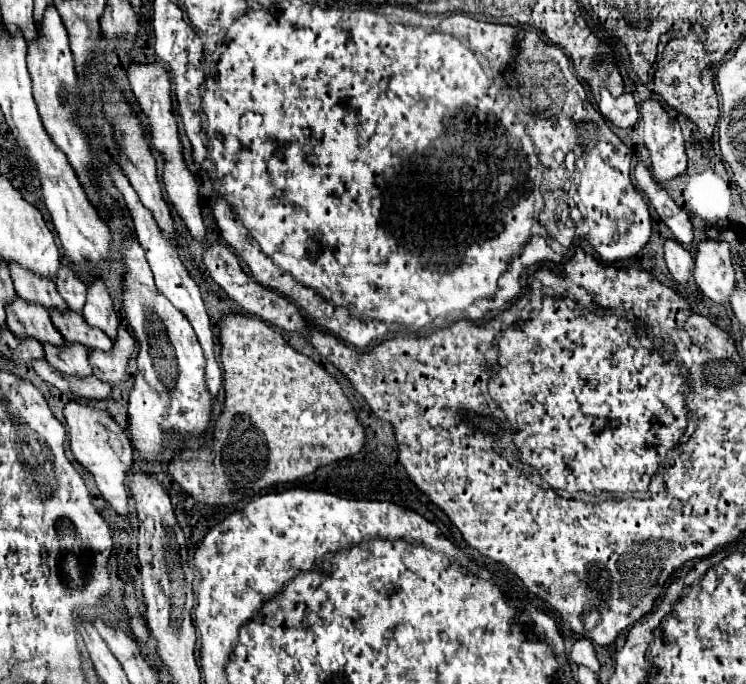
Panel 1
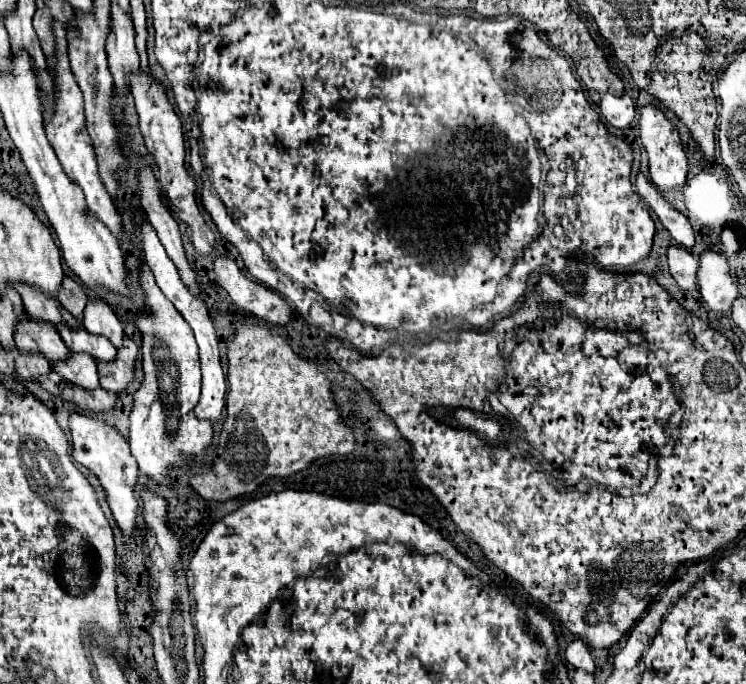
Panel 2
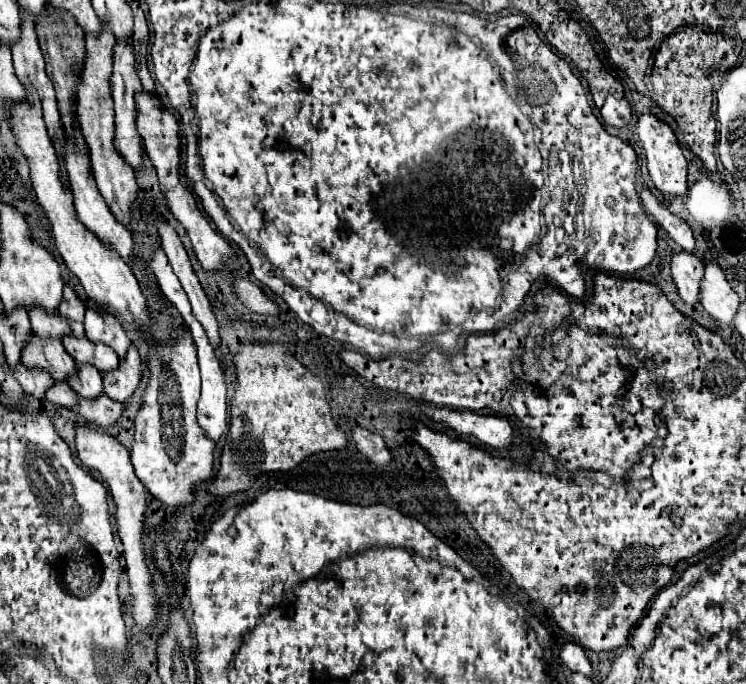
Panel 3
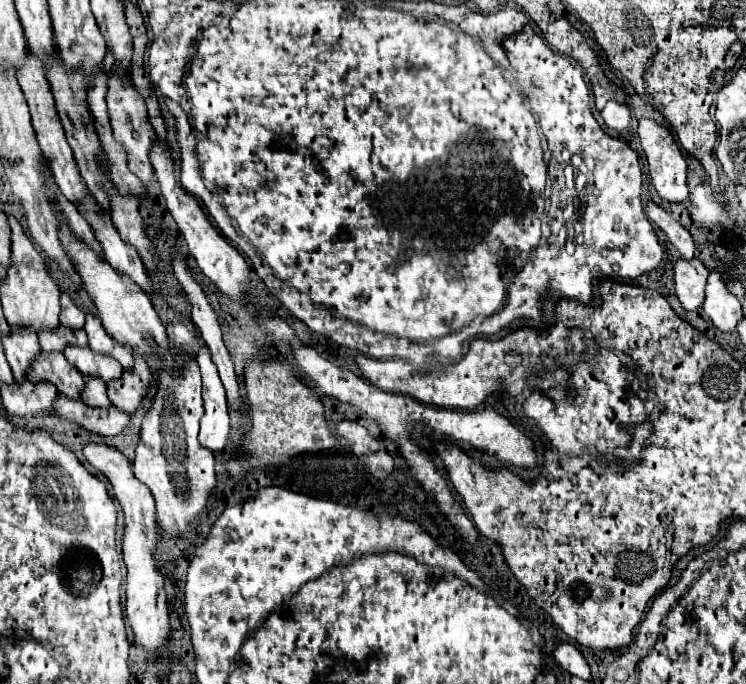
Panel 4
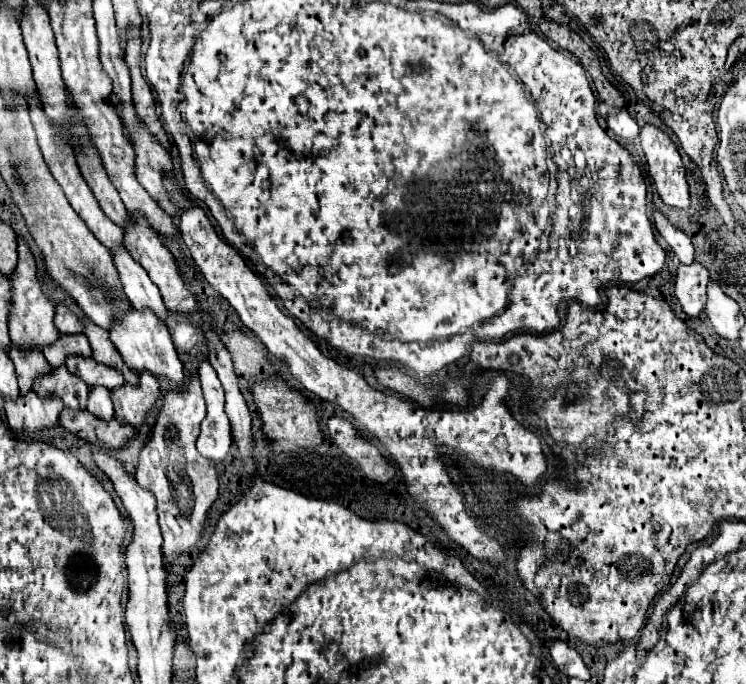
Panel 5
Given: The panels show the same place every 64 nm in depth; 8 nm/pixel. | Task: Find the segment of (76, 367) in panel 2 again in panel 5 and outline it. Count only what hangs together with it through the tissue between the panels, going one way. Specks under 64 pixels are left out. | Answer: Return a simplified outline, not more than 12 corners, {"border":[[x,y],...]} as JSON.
{"border":[[92,386],[86,408],[94,416],[114,416],[110,390]]}

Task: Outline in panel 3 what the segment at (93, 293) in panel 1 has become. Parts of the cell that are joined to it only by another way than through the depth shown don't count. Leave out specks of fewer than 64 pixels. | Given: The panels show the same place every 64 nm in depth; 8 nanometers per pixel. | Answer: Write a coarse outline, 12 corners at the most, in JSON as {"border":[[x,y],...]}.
{"border":[[88,308],[90,340],[108,344],[120,358],[130,340],[112,314]]}

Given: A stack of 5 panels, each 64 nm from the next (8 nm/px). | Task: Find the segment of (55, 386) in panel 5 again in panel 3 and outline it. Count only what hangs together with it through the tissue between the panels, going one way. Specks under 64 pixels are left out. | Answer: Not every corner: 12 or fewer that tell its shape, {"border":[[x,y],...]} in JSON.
{"border":[[36,334],[22,348],[22,362],[48,368],[52,378],[66,382],[76,362],[60,338]]}

